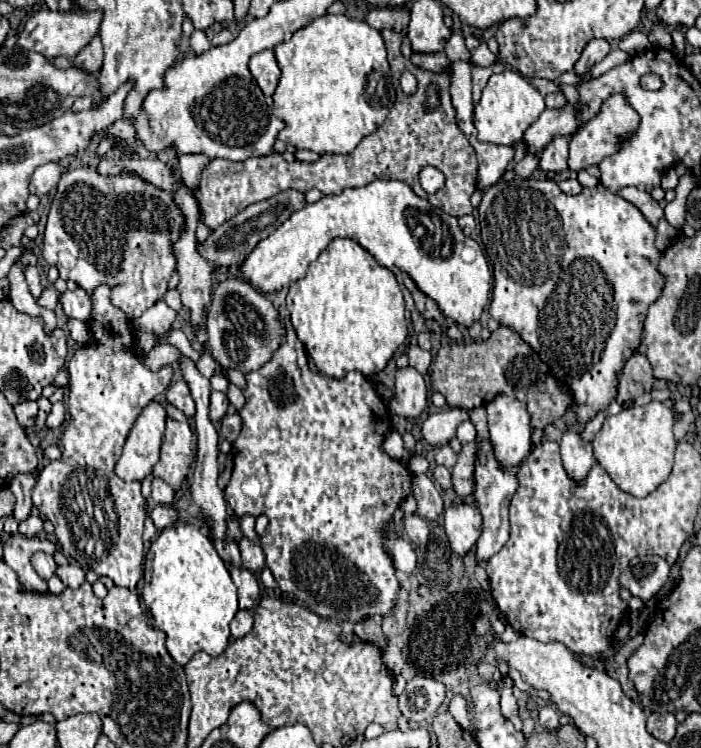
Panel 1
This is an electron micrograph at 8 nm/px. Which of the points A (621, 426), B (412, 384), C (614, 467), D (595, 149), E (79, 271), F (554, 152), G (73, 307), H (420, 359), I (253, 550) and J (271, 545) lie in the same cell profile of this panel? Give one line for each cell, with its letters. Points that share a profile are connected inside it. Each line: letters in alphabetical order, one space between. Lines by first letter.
A C
B
D
E
F
G
H
I
J

